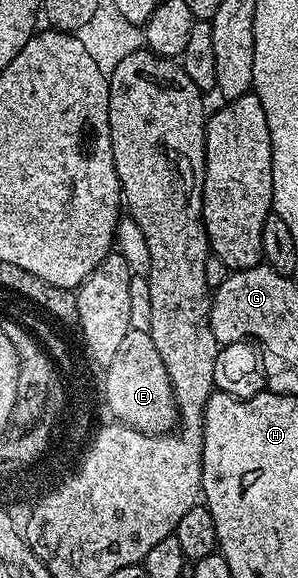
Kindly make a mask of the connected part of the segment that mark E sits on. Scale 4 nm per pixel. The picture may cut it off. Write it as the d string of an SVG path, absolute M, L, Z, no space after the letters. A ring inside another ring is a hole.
M131 328L121 339L118 352L112 360L108 374L108 400L116 414L126 418L125 426L130 426L140 433L162 436L169 433L179 421L179 407L173 396L169 373L158 355L158 348L148 332Z

